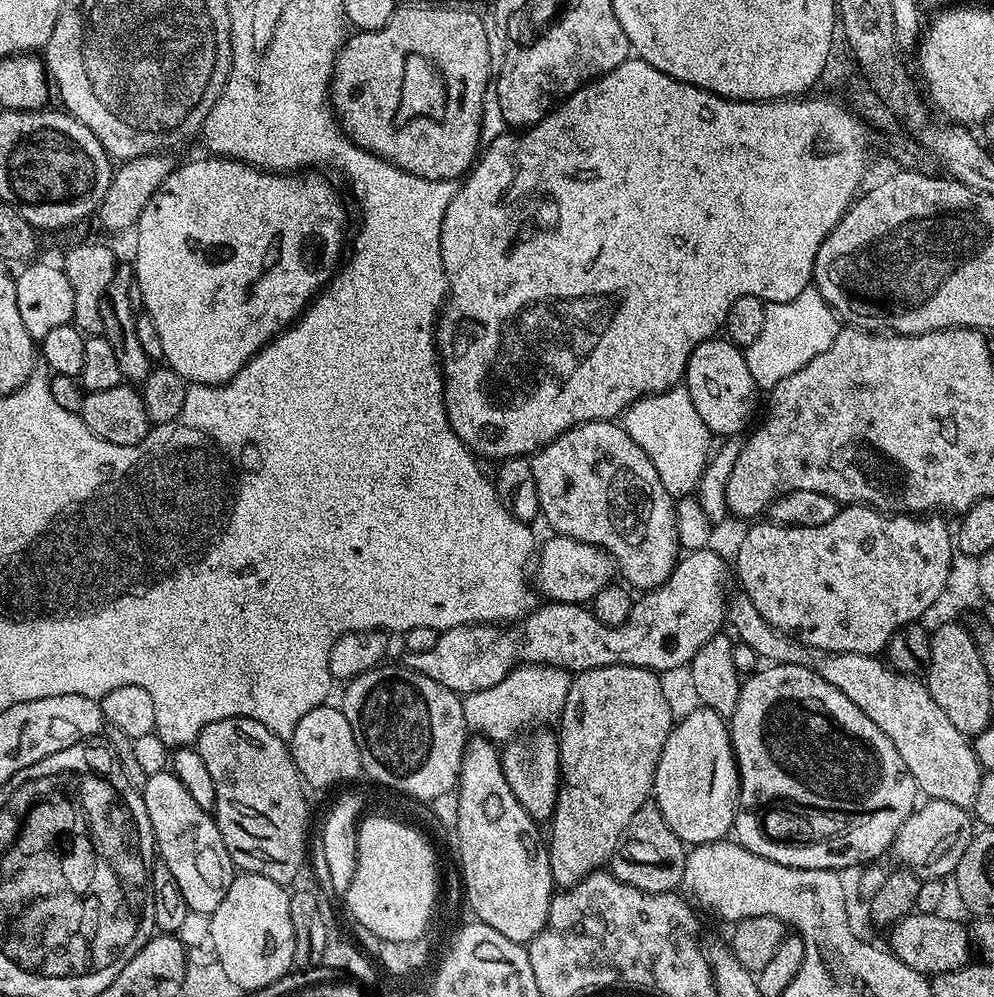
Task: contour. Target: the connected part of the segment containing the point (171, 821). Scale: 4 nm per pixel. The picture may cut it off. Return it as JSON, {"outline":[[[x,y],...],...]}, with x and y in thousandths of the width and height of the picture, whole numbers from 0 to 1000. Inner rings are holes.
{"outline":[[[171,772],[148,779],[144,784],[145,807],[151,820],[156,854],[161,854],[160,862],[171,873],[171,877],[175,877],[175,885],[179,885],[179,893],[183,893],[183,901],[187,901],[190,916],[212,917],[221,908],[223,901],[227,901],[227,893],[231,893],[235,878],[233,862],[223,845],[223,837],[219,832],[214,815],[203,812],[203,808],[199,808],[199,804],[191,800],[191,792],[187,792],[187,788],[183,788],[183,784],[179,784],[179,780]]]}

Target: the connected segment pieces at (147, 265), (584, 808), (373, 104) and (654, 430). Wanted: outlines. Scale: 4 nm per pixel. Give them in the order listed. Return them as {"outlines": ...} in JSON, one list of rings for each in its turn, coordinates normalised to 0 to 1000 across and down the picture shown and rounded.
{"outlines":[[[[208,159],[193,160],[182,169],[181,165],[174,168],[167,183],[163,183],[163,187],[159,187],[159,191],[151,199],[151,203],[147,203],[135,230],[137,236],[135,285],[142,289],[144,312],[154,321],[156,329],[159,330],[159,339],[163,339],[163,358],[168,368],[177,372],[190,386],[225,385],[231,379],[235,379],[239,371],[246,369],[249,361],[266,346],[302,320],[302,314],[314,304],[319,294],[339,272],[348,249],[346,228],[350,225],[350,213],[346,210],[337,187],[322,174],[325,172],[302,171],[297,175],[283,175],[258,169],[254,164],[245,164],[242,160]]],[[[611,666],[605,670],[595,670],[589,674],[581,674],[575,678],[575,687],[571,689],[567,711],[562,716],[561,741],[563,744],[563,776],[565,785],[563,787],[563,798],[559,801],[559,813],[556,814],[553,823],[555,840],[550,840],[551,860],[553,861],[553,873],[555,874],[555,885],[560,892],[576,891],[586,881],[590,881],[595,875],[605,874],[621,858],[626,844],[634,828],[634,820],[642,816],[647,806],[653,805],[657,797],[656,785],[660,779],[662,760],[666,760],[666,752],[670,748],[670,740],[675,736],[678,729],[676,722],[676,710],[668,699],[668,690],[664,687],[665,679],[652,670],[642,668],[630,668],[629,666]]],[[[399,7],[390,21],[382,28],[377,28],[371,32],[358,30],[347,39],[346,45],[342,47],[342,52],[338,56],[338,63],[334,66],[334,83],[332,85],[332,107],[342,125],[346,129],[347,136],[359,144],[362,148],[367,148],[369,152],[376,153],[377,156],[382,156],[385,160],[391,160],[396,166],[400,166],[404,171],[408,171],[412,175],[421,175],[421,179],[433,179],[434,181],[457,181],[462,182],[474,170],[475,165],[481,159],[481,153],[485,148],[485,140],[483,144],[483,123],[487,120],[487,99],[492,99],[493,96],[493,81],[497,76],[497,60],[495,64],[495,52],[491,49],[491,28],[487,25],[487,20],[479,12],[474,12],[471,8],[425,8],[418,7]]],[[[671,389],[669,393],[659,393],[657,397],[638,402],[627,414],[626,424],[634,439],[650,451],[654,463],[658,463],[658,471],[662,471],[664,477],[685,477],[688,481],[704,482],[717,452],[718,435],[710,423],[706,423],[702,411],[698,411],[691,389]]]]}

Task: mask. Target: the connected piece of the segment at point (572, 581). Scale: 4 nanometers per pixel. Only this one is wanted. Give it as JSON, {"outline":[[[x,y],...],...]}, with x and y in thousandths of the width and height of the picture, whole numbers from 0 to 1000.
{"outline":[[[556,537],[554,541],[542,547],[537,562],[537,586],[542,597],[561,606],[595,607],[598,599],[617,585],[616,559],[602,548],[581,544],[572,538]]]}

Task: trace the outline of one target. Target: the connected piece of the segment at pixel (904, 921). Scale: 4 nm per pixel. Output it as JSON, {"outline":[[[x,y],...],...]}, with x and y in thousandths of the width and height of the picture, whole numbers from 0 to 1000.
{"outline":[[[919,914],[898,926],[895,931],[897,933],[897,948],[895,948],[897,958],[911,965],[915,973],[924,973],[935,981],[973,969],[977,960],[974,958],[979,958],[980,955],[975,932],[969,931],[964,924],[950,918]]]}

